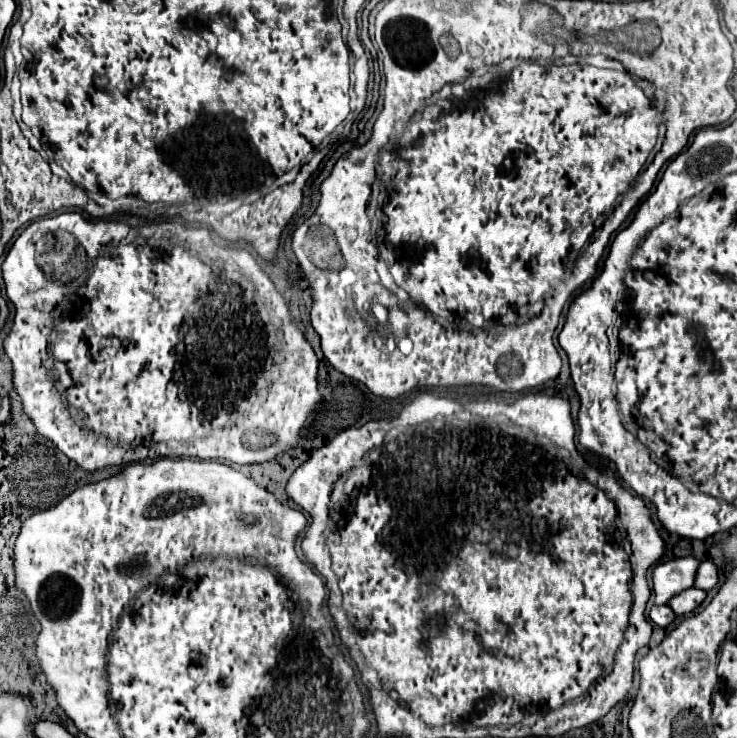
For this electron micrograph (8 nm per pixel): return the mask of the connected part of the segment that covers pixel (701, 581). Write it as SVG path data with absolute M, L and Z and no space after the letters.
M703 561L699 565L699 573L697 573L697 579L695 579L695 587L697 589L703 589L703 591L709 591L717 585L719 581L719 571L717 567L711 563L711 561Z

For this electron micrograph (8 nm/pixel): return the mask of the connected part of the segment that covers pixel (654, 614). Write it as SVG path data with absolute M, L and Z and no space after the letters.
M653 605L651 613L649 613L651 621L655 621L659 627L669 627L675 621L675 613L667 607L667 605Z

